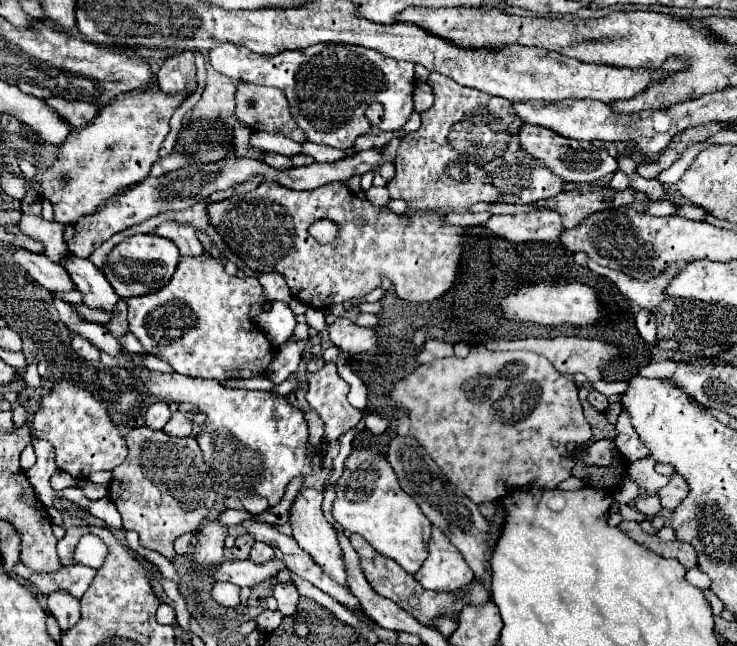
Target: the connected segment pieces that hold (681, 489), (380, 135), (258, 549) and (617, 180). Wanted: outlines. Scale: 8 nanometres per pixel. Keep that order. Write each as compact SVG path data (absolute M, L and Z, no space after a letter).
M671 475L671 481L659 489L659 499L665 509L675 509L689 495L689 483L681 475Z
M371 127L365 135L361 135L357 141L355 141L355 149L357 151L365 151L365 149L375 149L375 147L383 147L391 141L393 133L391 131L381 131L379 127Z
M255 543L255 547L251 549L249 561L253 563L267 563L273 557L273 549L267 543Z
M617 170L610 180L609 186L612 189L622 191L630 186L630 181L629 178L622 171Z

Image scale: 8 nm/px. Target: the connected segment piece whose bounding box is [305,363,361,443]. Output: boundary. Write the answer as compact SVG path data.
M325 363L325 367L317 373L307 373L307 383L309 383L309 389L307 389L307 403L319 413L319 417L323 419L325 423L325 433L323 433L323 443L327 441L333 441L337 437L341 437L343 433L347 433L351 427L355 427L361 419L361 411L351 407L349 401L347 401L347 393L349 393L349 385L339 377L337 373L337 367L335 363Z

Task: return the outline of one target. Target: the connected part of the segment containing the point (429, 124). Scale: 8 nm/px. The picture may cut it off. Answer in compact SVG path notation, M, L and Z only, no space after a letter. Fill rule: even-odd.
M429 73L427 83L433 89L433 107L421 113L421 127L413 133L401 137L397 157L395 157L395 177L387 183L391 199L403 199L415 211L455 211L467 209L473 203L535 203L541 199L555 197L563 191L565 181L553 175L545 163L533 159L519 145L521 117L511 109L507 99L493 97L489 93L461 87L453 79L441 73Z

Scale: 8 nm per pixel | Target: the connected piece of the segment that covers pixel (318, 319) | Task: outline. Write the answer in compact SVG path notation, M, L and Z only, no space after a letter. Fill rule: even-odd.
M309 307L307 313L305 313L305 317L307 317L309 327L313 327L315 331L325 329L325 311L323 311L323 309L313 309L313 307Z

